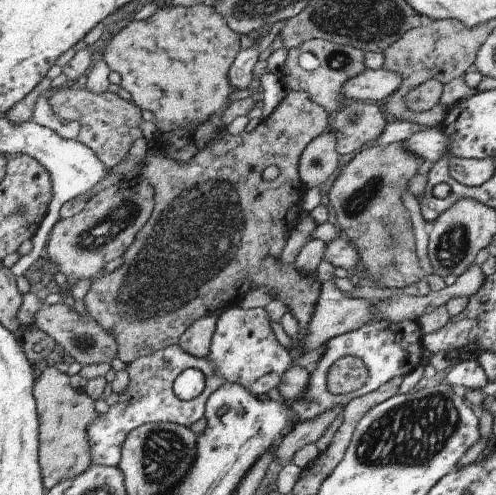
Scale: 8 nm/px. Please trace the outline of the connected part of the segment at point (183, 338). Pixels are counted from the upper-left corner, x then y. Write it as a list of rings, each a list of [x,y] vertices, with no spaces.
[[[207,315],[192,322],[181,334],[177,346],[191,356],[206,357],[216,328],[216,318],[215,315]]]

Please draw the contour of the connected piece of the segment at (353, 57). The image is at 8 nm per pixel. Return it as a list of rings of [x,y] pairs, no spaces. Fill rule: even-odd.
[[[309,39],[290,48],[285,62],[276,72],[285,91],[303,91],[310,99],[322,106],[327,114],[334,113],[345,102],[340,96],[340,88],[351,77],[357,76],[364,68],[364,50],[351,45],[340,45],[321,39]]]

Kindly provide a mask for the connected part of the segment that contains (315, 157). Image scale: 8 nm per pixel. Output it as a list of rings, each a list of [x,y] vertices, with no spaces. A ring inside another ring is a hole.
[[[329,130],[316,136],[301,151],[297,161],[297,174],[306,189],[319,186],[337,168],[334,133]]]

